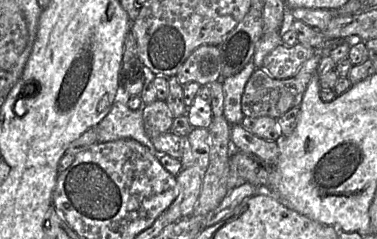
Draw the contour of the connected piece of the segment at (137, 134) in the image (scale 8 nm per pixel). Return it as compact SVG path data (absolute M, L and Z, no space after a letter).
M115 100L107 116L93 127L97 133L97 142L130 138L147 147L158 158L167 155L159 153L147 136L143 125L142 110L131 110L127 104Z

